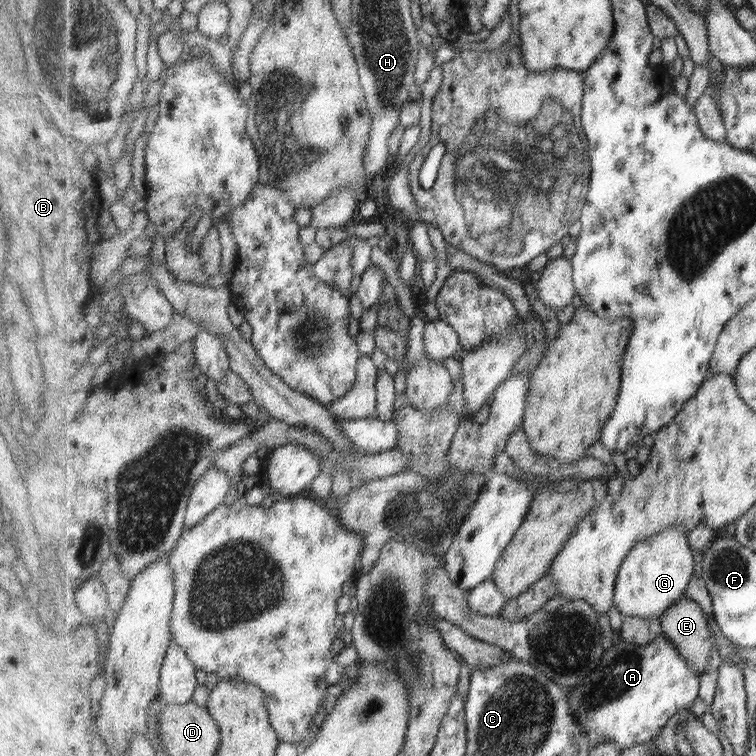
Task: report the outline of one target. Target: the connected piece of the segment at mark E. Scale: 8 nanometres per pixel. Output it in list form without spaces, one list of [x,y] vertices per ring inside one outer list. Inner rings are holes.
[[[683,598],[660,618],[662,634],[670,640],[692,670],[702,676],[710,664],[713,636],[704,608],[692,598]]]

